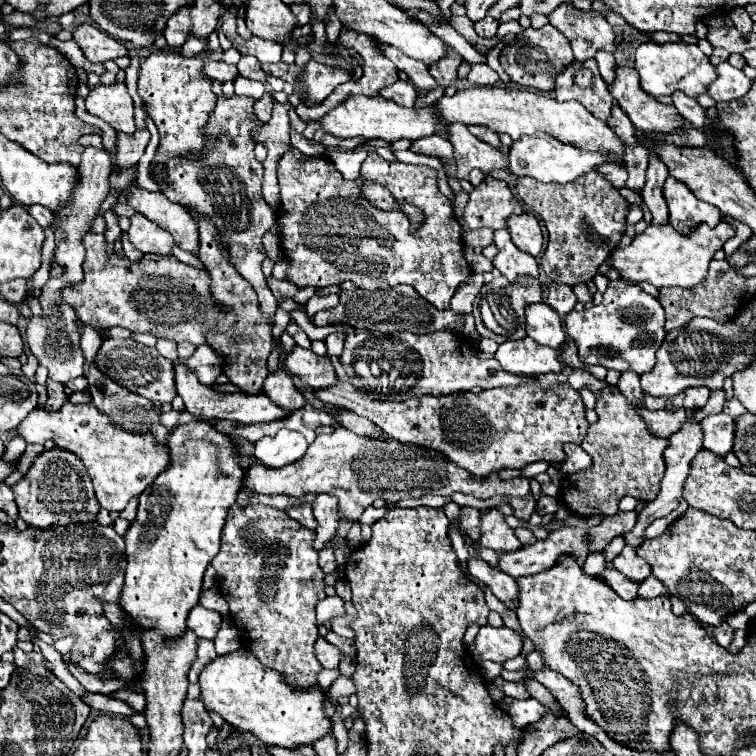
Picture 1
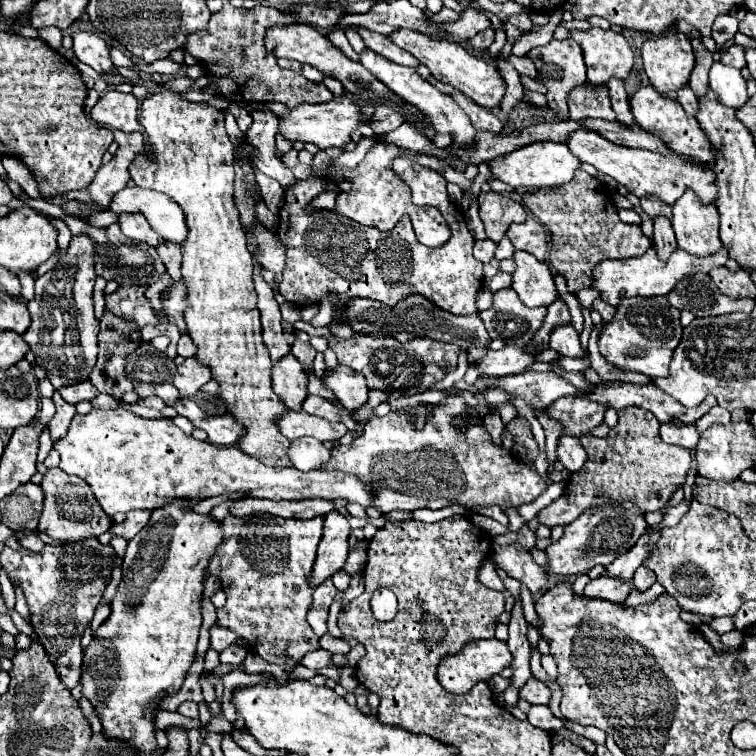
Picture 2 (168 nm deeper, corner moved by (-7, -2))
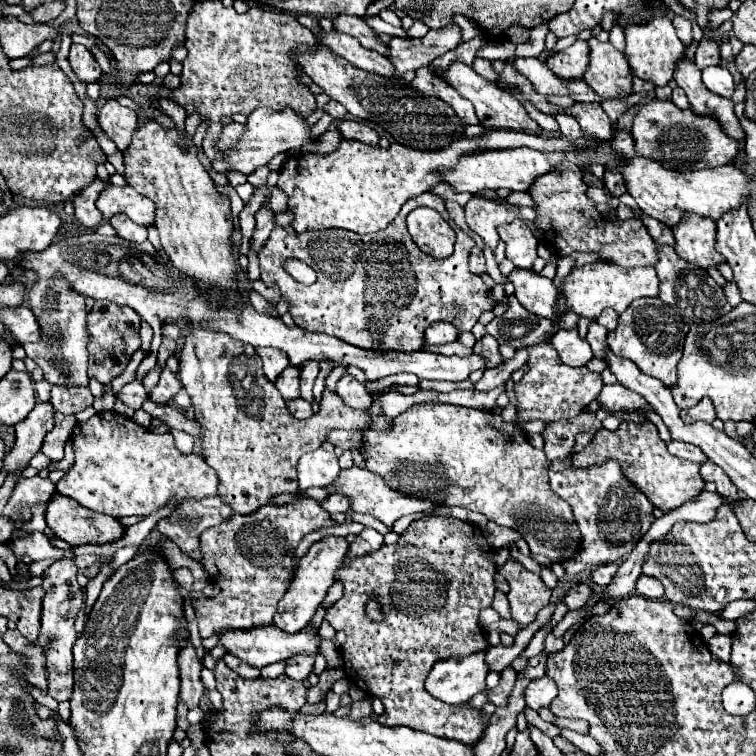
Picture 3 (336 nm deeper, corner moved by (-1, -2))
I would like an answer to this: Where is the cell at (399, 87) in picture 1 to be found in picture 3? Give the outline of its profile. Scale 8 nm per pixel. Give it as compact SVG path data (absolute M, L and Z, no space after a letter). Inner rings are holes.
M343 120L339 122L339 130L343 132L343 138L353 138L365 144L377 144L379 134L375 128L371 128L365 120Z

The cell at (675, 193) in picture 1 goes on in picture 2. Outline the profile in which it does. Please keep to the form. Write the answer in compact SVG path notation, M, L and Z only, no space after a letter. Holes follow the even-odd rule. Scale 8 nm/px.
M691 190L675 202L671 222L679 248L693 256L711 256L723 246L719 240L719 214L715 204L703 206Z

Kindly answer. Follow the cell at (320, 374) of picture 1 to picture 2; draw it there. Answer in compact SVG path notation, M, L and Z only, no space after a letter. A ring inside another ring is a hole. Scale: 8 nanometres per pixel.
M339 366L337 370L327 370L325 374L325 386L329 390L335 392L337 400L349 410L357 410L361 408L365 402L367 402L367 380L365 376L353 372L351 368L347 366Z

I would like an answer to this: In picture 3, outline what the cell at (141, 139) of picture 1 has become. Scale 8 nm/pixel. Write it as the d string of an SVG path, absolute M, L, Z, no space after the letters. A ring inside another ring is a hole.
M95 178L87 188L83 188L79 194L75 194L71 198L71 204L75 208L75 218L79 220L79 224L83 224L85 228L95 228L99 226L99 222L103 220L101 212L97 210L95 202L97 202L97 196L109 186L109 182L101 180L101 178Z

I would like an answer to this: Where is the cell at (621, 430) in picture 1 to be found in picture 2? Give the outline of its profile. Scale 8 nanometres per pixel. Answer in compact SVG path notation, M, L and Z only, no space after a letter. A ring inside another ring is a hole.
M635 406L631 410L619 410L619 424L611 436L581 436L581 444L587 452L587 462L579 472L569 476L563 494L537 514L539 524L549 528L567 526L587 508L603 504L603 500L631 500L643 508L643 512L663 510L669 506L675 490L683 488L687 472L691 470L691 452L665 444L659 436L659 420L651 412ZM631 412L633 416L627 416Z

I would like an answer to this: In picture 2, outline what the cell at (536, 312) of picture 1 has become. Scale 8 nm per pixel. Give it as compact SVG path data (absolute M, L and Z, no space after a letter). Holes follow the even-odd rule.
M557 326L555 332L551 332L549 346L559 356L569 356L569 358L585 358L587 356L579 342L579 334L573 326Z

